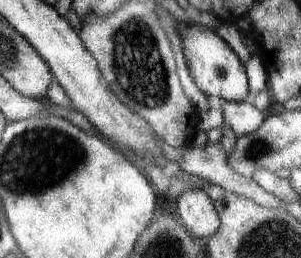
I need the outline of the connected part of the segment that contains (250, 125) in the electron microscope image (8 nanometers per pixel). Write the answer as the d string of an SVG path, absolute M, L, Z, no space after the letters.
M250 100L245 102L223 101L221 109L224 123L227 124L237 137L249 135L265 121L266 112L255 108Z

